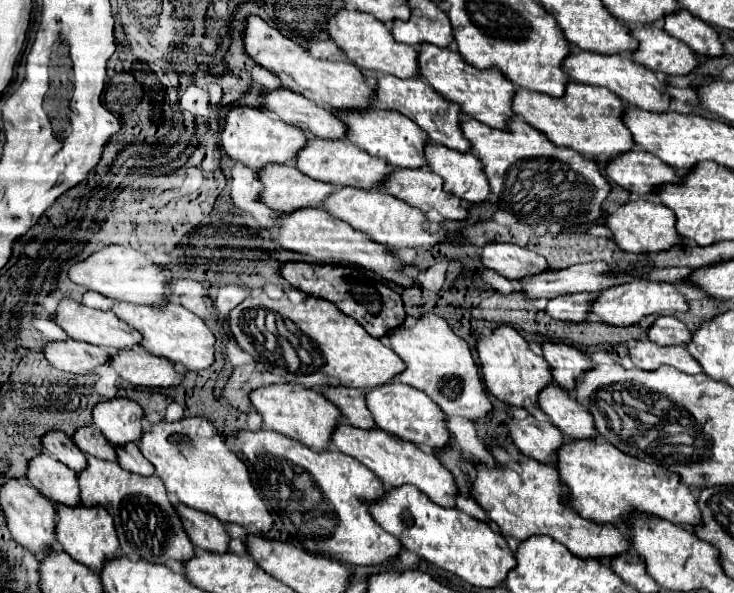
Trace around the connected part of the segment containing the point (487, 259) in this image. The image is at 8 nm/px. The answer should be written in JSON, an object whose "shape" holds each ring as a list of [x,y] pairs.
{"shape":[[[492,242],[492,244],[482,246],[480,262],[486,268],[490,268],[510,280],[528,278],[528,276],[540,274],[548,268],[546,260],[542,256],[538,256],[536,252],[522,248],[518,244],[502,244],[502,242]]]}

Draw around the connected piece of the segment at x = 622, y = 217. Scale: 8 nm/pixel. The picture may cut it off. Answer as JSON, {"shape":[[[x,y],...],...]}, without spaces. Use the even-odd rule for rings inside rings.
{"shape":[[[636,200],[636,202],[626,202],[622,204],[614,214],[606,216],[606,228],[612,232],[612,240],[618,248],[622,248],[624,252],[660,252],[660,250],[668,250],[674,244],[682,244],[682,238],[678,236],[676,228],[674,228],[674,212],[658,202],[650,202],[650,200]]]}

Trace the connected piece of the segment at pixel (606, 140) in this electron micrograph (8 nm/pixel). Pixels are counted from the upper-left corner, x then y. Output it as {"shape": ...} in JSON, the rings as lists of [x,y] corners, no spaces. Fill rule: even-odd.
{"shape":[[[568,82],[566,92],[560,98],[520,88],[512,98],[512,112],[528,122],[532,128],[542,132],[550,142],[558,146],[568,146],[588,158],[614,158],[632,148],[630,132],[622,124],[624,104],[606,88]]]}

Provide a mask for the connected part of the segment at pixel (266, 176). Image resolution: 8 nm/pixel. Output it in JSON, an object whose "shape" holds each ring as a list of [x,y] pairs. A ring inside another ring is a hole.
{"shape":[[[266,164],[260,168],[260,202],[276,212],[290,212],[306,206],[322,206],[332,184],[302,174],[294,164]]]}

